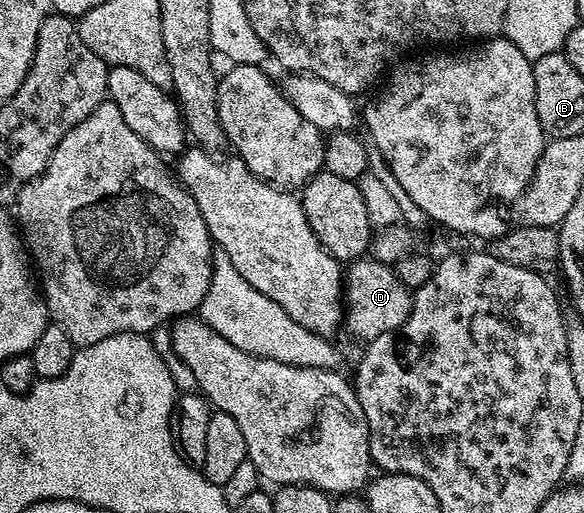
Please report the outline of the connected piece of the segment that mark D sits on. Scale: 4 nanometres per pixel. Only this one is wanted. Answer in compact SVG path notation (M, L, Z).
M362 257L352 260L344 272L343 302L347 308L347 327L353 330L355 338L368 341L400 329L413 311L413 291L399 281L396 270L390 264Z

